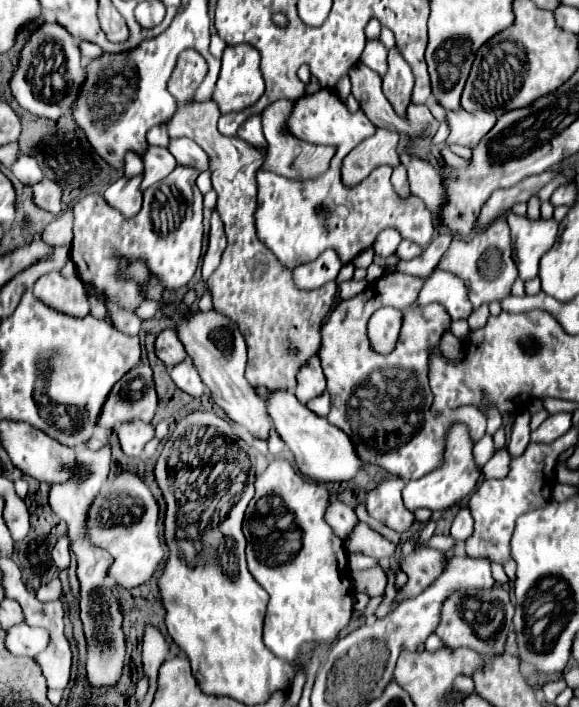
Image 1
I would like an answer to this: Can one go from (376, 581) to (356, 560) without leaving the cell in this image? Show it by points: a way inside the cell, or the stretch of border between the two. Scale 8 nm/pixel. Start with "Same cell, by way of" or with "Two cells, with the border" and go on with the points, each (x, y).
Two cells, with the border (350, 573), (356, 571), (363, 571), (366, 569), (372, 569), (372, 567), (379, 566)

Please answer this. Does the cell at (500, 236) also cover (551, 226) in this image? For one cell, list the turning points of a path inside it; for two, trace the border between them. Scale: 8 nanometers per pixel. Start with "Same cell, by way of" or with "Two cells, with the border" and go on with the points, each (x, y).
Two cells, with the border (505, 216), (506, 221), (511, 229), (512, 237), (514, 238), (513, 258), (516, 262), (516, 267), (518, 268), (519, 277)

